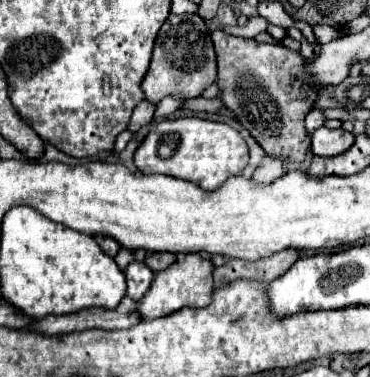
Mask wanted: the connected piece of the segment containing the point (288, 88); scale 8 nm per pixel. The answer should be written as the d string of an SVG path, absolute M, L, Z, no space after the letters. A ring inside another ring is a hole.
M215 29L211 33L215 53L217 53L217 85L219 97L225 107L233 113L233 117L253 135L253 139L263 147L269 157L287 159L287 161L303 161L307 151L311 149L311 135L305 129L305 115L315 107L317 101L317 85L309 85L303 77L305 59L299 51L291 51L277 43L257 43L253 39L227 35L223 29Z

